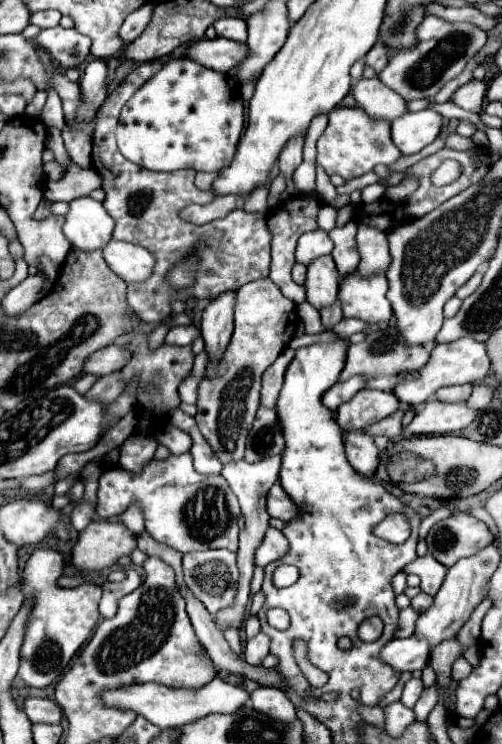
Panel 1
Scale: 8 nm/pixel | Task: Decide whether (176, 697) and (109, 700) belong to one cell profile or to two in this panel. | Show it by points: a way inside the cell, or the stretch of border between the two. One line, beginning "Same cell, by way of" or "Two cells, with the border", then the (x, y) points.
Same cell, by way of (143, 697)

